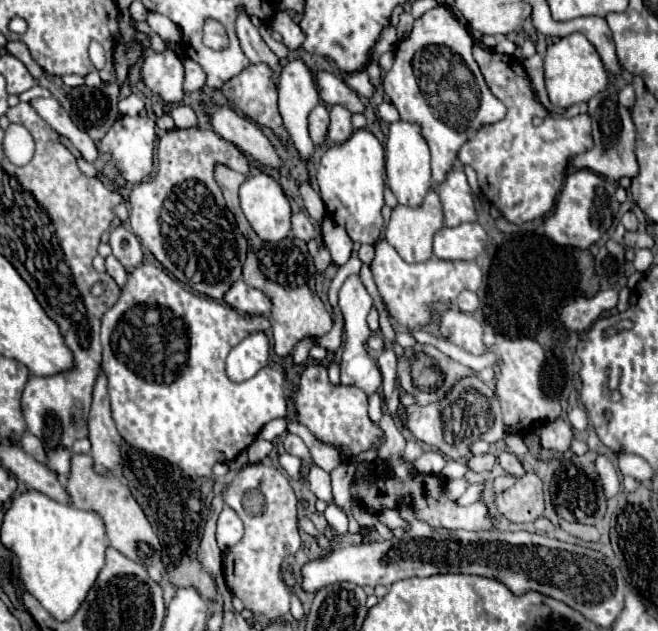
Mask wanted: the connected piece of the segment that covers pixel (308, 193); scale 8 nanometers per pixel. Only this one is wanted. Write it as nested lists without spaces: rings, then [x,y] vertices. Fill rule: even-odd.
[[[302,182],[302,184],[300,184],[300,196],[302,196],[302,200],[304,200],[304,206],[306,206],[308,214],[310,214],[314,220],[322,220],[322,218],[326,216],[322,198],[320,198],[320,194],[310,186],[310,182]]]

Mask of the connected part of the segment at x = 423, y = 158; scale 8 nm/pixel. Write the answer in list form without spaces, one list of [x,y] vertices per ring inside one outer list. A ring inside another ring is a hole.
[[[406,120],[390,124],[390,132],[386,138],[386,178],[398,202],[406,206],[418,206],[426,192],[432,188],[430,150],[426,140],[422,140],[422,130],[418,128],[418,124],[410,124]]]

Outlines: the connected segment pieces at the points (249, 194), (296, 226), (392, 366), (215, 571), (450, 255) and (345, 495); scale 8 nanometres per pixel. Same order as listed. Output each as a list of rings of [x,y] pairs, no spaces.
[[[268,174],[248,176],[240,186],[240,204],[252,230],[270,242],[278,242],[290,232],[290,204],[282,188]]]
[[[294,212],[292,214],[292,236],[302,238],[304,242],[308,242],[310,238],[316,236],[314,226],[310,224],[310,218],[304,212]]]
[[[386,348],[382,354],[380,354],[380,358],[378,358],[378,366],[380,366],[380,372],[382,372],[382,378],[384,378],[384,384],[382,384],[382,388],[384,388],[384,400],[388,400],[390,398],[390,394],[392,394],[392,388],[394,388],[394,384],[396,384],[396,356],[394,356],[394,350],[392,348]]]
[[[216,496],[212,500],[212,514],[210,514],[210,518],[206,522],[204,536],[202,536],[200,548],[198,548],[200,564],[214,578],[224,578],[224,572],[222,572],[222,552],[220,552],[216,540],[214,540],[214,528],[216,528],[216,520],[218,520],[220,512],[222,512],[222,496]]]
[[[464,222],[460,226],[442,226],[434,234],[434,256],[442,260],[476,260],[486,242],[486,232],[478,222]]]
[[[378,448],[368,450],[368,452],[362,452],[356,460],[340,462],[340,464],[330,472],[330,476],[332,476],[334,502],[346,510],[346,514],[348,514],[348,518],[350,518],[350,528],[348,528],[350,532],[358,532],[358,528],[360,528],[360,526],[356,524],[356,520],[352,518],[352,512],[350,512],[350,508],[352,508],[352,504],[350,504],[350,498],[352,498],[352,494],[350,494],[352,476],[354,476],[356,468],[358,468],[362,462],[366,462],[366,458],[376,458],[376,454],[378,454]]]

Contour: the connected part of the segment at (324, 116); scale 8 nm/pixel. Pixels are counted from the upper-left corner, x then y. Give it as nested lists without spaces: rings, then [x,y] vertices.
[[[318,104],[316,108],[312,108],[312,112],[310,112],[310,138],[314,144],[324,144],[328,124],[330,124],[328,108],[324,104]]]

